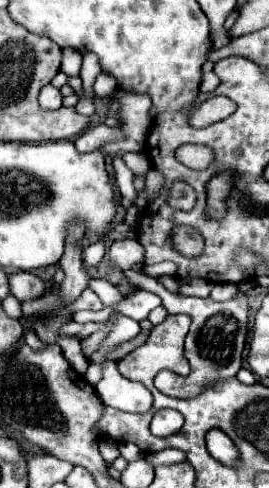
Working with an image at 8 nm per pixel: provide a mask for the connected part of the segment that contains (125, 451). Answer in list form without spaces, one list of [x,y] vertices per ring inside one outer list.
[[[118,444],[120,448],[120,456],[126,460],[126,462],[132,462],[132,460],[138,460],[142,456],[140,448],[136,444]]]

